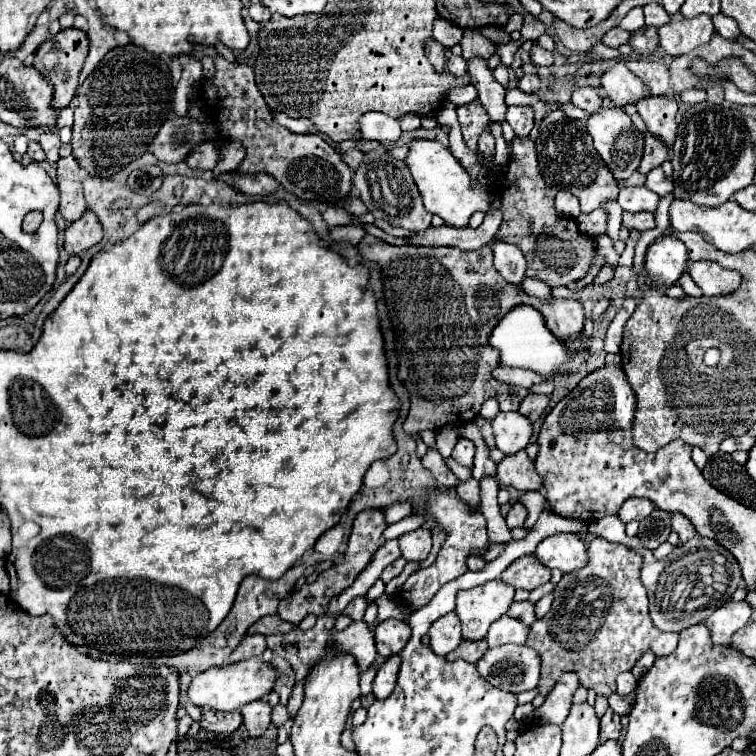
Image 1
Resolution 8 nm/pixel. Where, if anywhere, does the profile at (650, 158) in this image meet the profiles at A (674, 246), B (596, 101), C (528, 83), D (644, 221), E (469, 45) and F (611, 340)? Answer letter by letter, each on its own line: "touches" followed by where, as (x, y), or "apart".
A: apart
B: apart
C: apart
D: apart
E: apart
F: apart

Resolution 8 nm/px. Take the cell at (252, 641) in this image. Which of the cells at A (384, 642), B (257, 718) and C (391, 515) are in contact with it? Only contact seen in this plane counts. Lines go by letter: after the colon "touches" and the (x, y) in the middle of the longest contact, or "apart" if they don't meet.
A: apart
B: apart
C: apart

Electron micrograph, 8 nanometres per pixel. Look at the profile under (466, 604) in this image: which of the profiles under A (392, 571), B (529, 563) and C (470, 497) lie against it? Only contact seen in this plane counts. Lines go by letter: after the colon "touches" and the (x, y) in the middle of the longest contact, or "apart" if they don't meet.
A: apart
B: touches (506, 583)
C: apart

